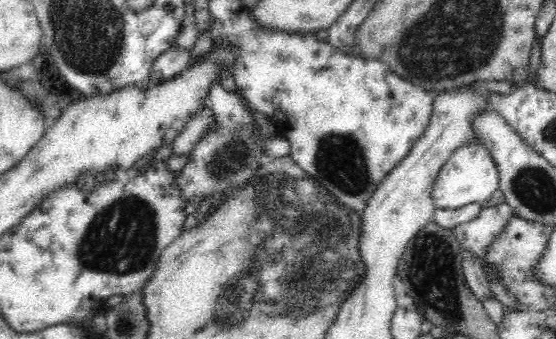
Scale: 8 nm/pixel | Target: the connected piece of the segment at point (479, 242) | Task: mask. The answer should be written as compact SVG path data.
M506 203L482 208L476 219L459 225L453 230L462 250L476 257L488 280L495 280L499 284L502 283L500 273L495 268L487 266L487 251L492 241L495 241L499 234L503 234L505 227L511 223L510 214L512 214L512 208Z

